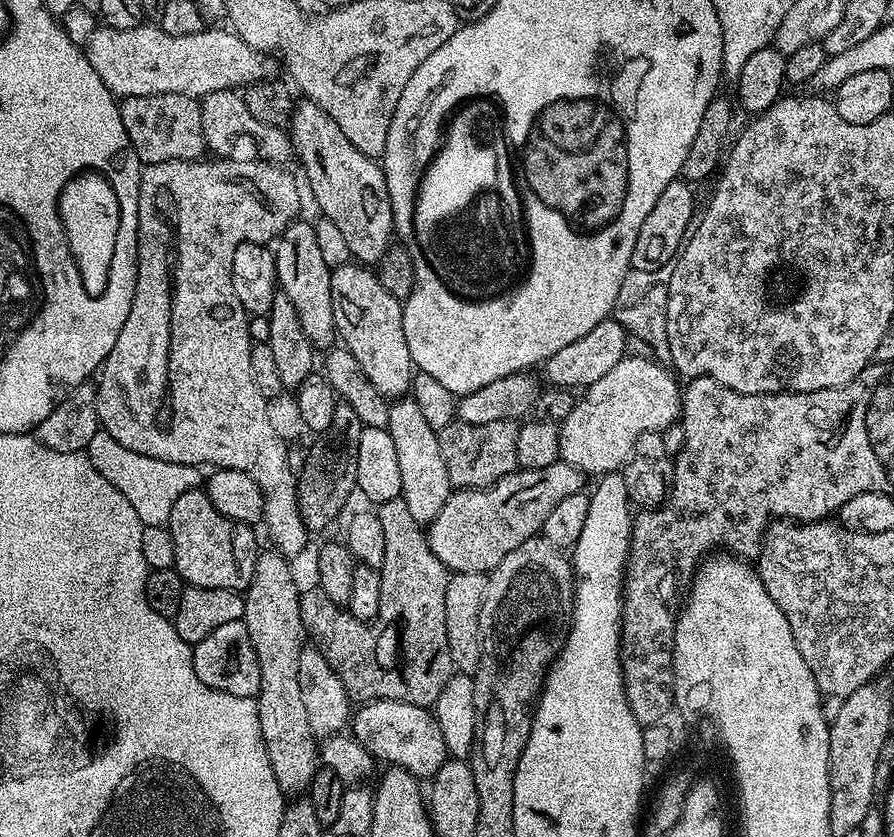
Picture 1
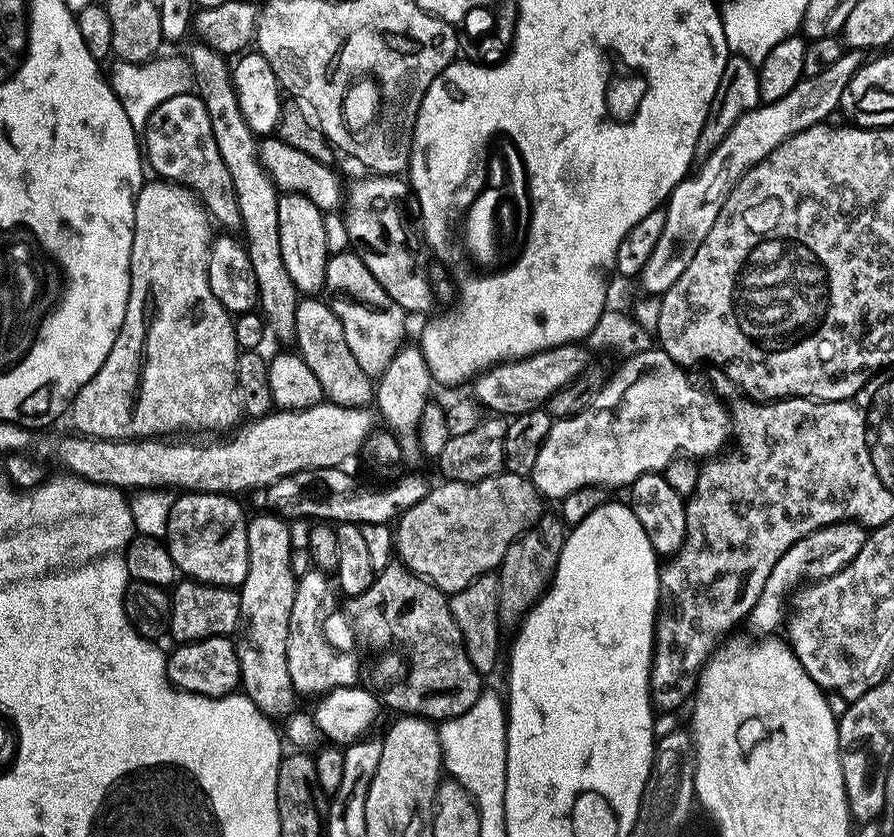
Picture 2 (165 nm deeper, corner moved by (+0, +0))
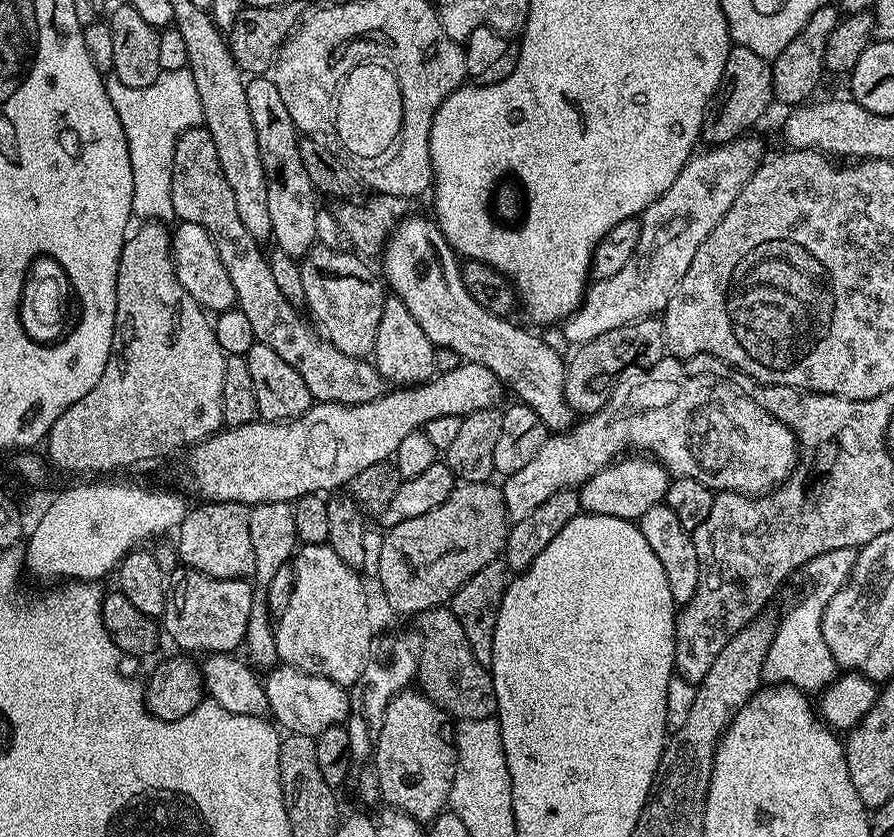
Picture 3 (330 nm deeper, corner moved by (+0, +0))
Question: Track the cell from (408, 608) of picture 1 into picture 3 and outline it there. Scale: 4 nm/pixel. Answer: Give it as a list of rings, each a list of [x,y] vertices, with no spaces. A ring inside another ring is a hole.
[[[437,606],[427,612],[419,613],[420,632],[418,631],[418,663],[415,679],[419,691],[445,709],[449,717],[457,721],[487,720],[496,716],[495,699],[489,698],[492,692],[492,673],[470,650],[462,622],[452,613],[451,607]],[[420,680],[420,684],[419,684]],[[488,696],[488,700],[486,699]]]

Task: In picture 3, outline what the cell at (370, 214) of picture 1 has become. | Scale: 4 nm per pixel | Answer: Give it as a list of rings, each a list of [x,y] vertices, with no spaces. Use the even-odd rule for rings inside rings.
[[[412,214],[399,221],[384,245],[382,261],[384,260],[385,277],[383,276],[383,279],[391,293],[404,303],[406,310],[414,314],[414,322],[422,326],[426,338],[430,338],[433,346],[450,349],[461,361],[486,366],[486,370],[494,373],[505,385],[512,384],[512,392],[516,395],[513,397],[519,403],[530,406],[530,410],[534,410],[534,414],[542,418],[549,433],[567,432],[574,423],[574,413],[566,402],[564,393],[565,357],[560,357],[542,337],[535,336],[534,333],[527,332],[516,324],[511,324],[511,319],[495,316],[490,310],[479,305],[470,296],[470,291],[466,290],[460,274],[462,264],[456,259],[458,256],[453,245],[446,242],[445,233],[435,219],[428,217],[427,220],[424,216]]]

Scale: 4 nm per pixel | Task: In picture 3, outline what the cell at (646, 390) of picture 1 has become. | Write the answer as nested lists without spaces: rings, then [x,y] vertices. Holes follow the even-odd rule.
[[[676,358],[660,360],[653,368],[647,368],[646,371],[633,375],[633,377],[633,380],[628,380],[629,378],[621,379],[602,410],[598,410],[593,416],[584,416],[581,419],[581,424],[580,421],[573,423],[567,432],[549,435],[548,441],[542,446],[542,450],[538,450],[538,454],[534,454],[534,459],[527,466],[522,466],[522,470],[518,470],[518,474],[503,477],[504,509],[509,521],[515,522],[526,518],[526,514],[534,511],[534,506],[542,506],[542,502],[546,502],[546,498],[550,498],[550,494],[558,494],[558,490],[576,488],[581,484],[585,484],[591,476],[607,468],[609,464],[613,463],[617,458],[623,457],[629,450],[635,450],[640,454],[651,454],[668,469],[673,477],[685,476],[686,478],[694,478],[716,492],[743,492],[745,496],[759,496],[765,492],[771,492],[773,488],[783,485],[788,477],[796,471],[798,467],[796,435],[782,422],[778,422],[778,418],[766,414],[766,410],[762,410],[762,406],[758,406],[758,402],[750,399],[741,388],[736,388],[729,384],[727,379],[720,379],[717,376],[710,375],[691,376],[686,374],[683,363]]]

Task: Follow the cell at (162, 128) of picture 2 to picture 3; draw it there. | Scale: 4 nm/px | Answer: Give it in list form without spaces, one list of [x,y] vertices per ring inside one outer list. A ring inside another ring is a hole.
[[[203,126],[189,128],[176,140],[172,200],[175,215],[181,221],[194,222],[210,234],[218,250],[218,258],[222,258],[222,266],[226,266],[230,282],[234,282],[235,307],[246,314],[257,341],[270,346],[282,362],[290,362],[290,366],[302,374],[302,382],[306,382],[306,390],[310,390],[313,401],[361,404],[384,395],[386,381],[375,363],[359,356],[342,354],[342,350],[335,348],[327,336],[313,327],[307,315],[296,313],[297,305],[279,290],[271,273],[269,257],[264,252],[260,253],[261,245],[249,234],[246,226],[242,226],[242,218],[238,218],[238,202],[234,202],[226,174],[222,174],[222,162],[218,162],[218,150],[214,150],[214,138],[210,138],[208,129]]]

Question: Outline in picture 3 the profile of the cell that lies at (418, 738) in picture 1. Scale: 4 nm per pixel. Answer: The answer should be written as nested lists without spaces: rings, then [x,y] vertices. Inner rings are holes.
[[[281,663],[273,667],[262,681],[266,701],[269,702],[271,719],[285,733],[297,732],[303,736],[315,738],[318,734],[322,734],[322,730],[335,724],[344,724],[349,719],[348,696],[344,693],[347,691],[341,685],[330,682],[330,678],[306,674],[294,666]]]

